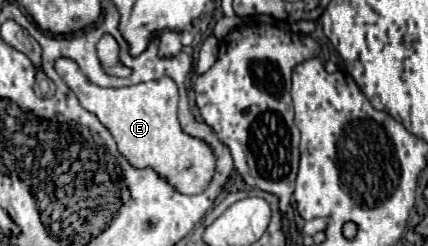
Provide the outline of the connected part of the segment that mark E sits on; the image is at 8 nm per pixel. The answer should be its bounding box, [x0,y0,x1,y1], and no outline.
[56,57,216,195]

